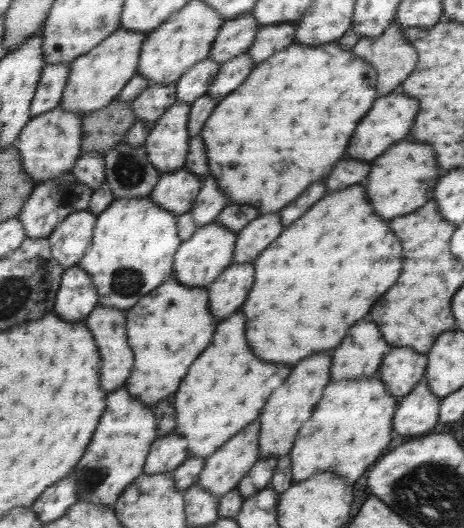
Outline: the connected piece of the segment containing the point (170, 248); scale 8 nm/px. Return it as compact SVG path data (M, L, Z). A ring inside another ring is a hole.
M149 196L118 198L97 215L90 248L78 266L90 274L100 305L125 311L170 278L180 243L174 214L156 206Z

